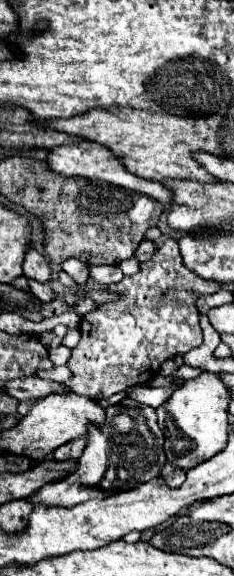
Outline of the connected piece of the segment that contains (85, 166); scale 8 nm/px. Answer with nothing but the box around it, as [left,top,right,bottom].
[49,141,171,207]

